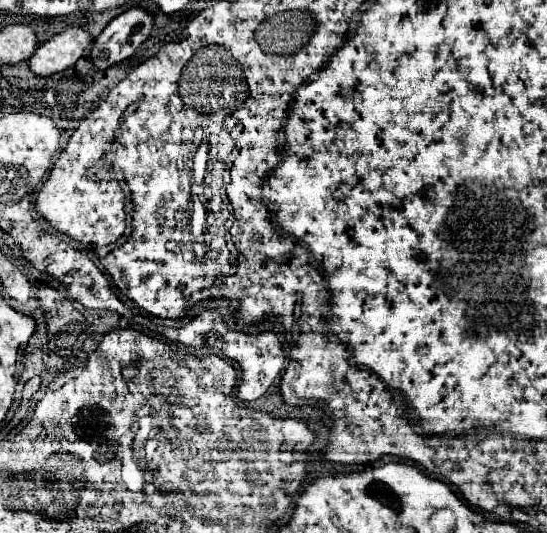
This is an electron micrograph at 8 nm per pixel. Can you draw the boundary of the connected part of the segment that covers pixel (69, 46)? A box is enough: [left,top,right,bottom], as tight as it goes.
[29,28,91,78]

